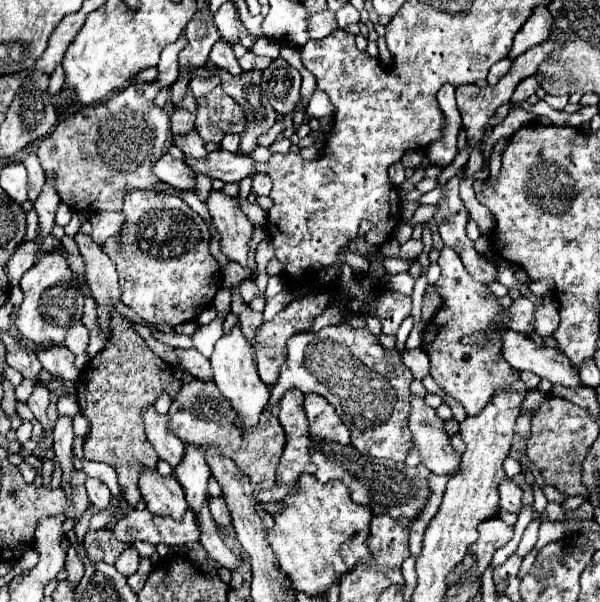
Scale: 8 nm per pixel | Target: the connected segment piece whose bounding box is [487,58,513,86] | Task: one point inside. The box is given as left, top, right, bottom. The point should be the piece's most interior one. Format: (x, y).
(499, 69)

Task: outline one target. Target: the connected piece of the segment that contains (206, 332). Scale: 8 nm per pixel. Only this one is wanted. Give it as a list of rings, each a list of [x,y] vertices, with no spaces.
[[[219,314],[213,322],[209,322],[207,326],[197,326],[197,330],[193,332],[193,348],[199,350],[205,358],[211,356],[215,342],[223,336],[223,322],[225,314]]]

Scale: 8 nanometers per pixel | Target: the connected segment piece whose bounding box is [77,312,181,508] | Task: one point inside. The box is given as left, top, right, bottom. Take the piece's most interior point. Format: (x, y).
(125, 376)

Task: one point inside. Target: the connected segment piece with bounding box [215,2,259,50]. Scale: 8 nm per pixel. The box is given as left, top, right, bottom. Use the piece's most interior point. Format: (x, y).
(231, 28)

